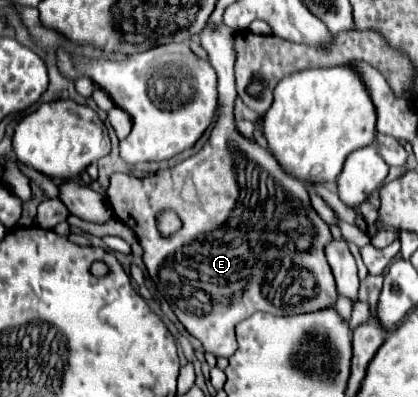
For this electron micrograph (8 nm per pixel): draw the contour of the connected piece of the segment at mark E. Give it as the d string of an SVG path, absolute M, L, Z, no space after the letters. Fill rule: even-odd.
M208 24L200 32L200 42L210 56L212 68L218 74L218 94L222 104L222 114L216 122L216 128L212 130L210 140L192 158L176 164L174 168L160 170L154 176L136 178L130 174L114 174L110 178L106 198L116 218L120 218L124 224L126 216L132 218L132 228L138 236L140 246L144 248L144 264L148 268L148 274L156 282L160 294L168 300L180 324L188 330L188 334L202 342L206 352L230 358L232 352L238 348L238 344L234 344L234 326L240 320L252 316L258 310L276 316L322 310L336 304L338 292L332 270L324 256L324 246L332 240L332 234L328 224L320 220L320 216L310 206L306 188L300 180L294 180L294 176L282 172L282 166L266 150L262 150L254 142L244 140L236 132L232 116L236 100L234 30L226 24ZM164 208L172 208L182 220L182 230L170 238L160 236L160 232L156 230L156 214Z

